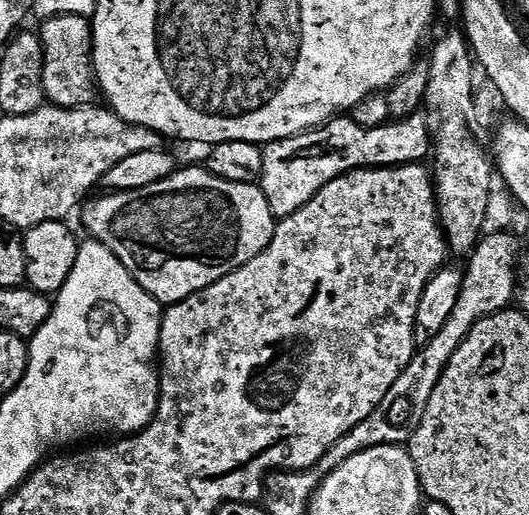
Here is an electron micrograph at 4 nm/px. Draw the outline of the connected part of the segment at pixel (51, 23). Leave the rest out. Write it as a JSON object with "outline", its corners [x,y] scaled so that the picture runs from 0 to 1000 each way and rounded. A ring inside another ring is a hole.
{"outline":[[[93,31],[72,54],[83,91],[83,183],[93,204],[108,210],[163,210],[185,186],[181,134],[174,128],[174,43],[163,31]]]}

